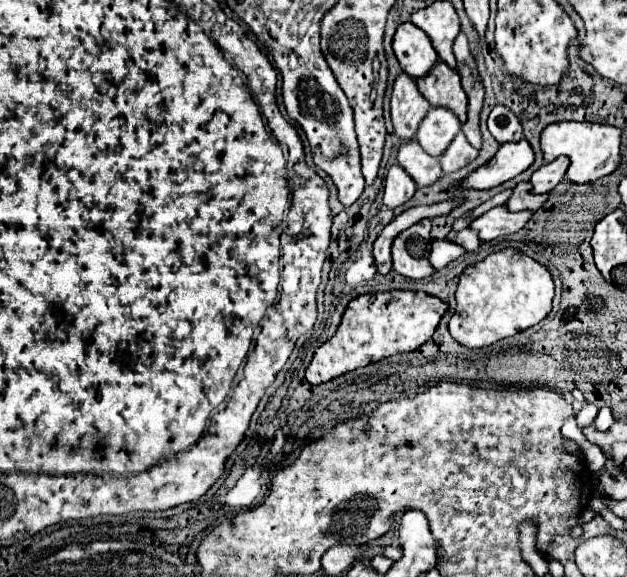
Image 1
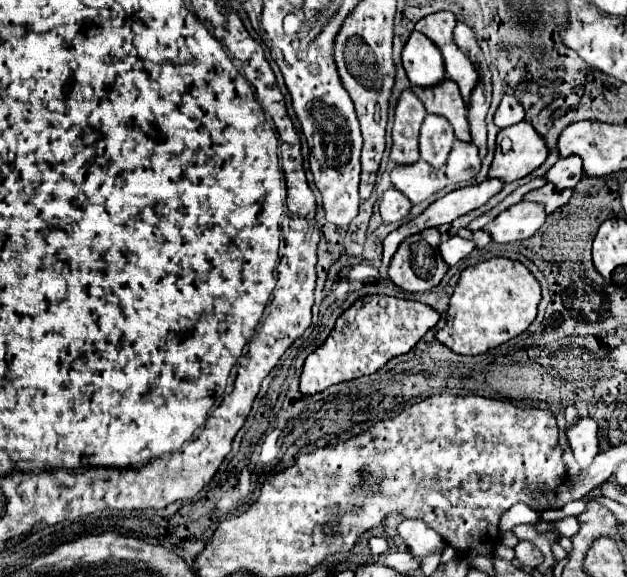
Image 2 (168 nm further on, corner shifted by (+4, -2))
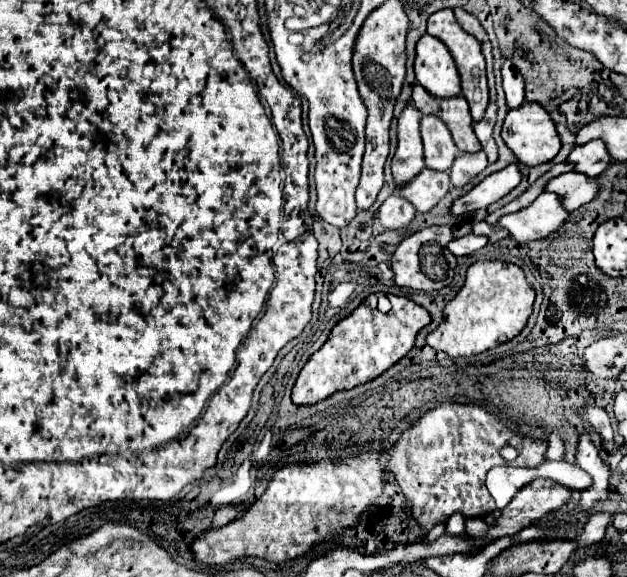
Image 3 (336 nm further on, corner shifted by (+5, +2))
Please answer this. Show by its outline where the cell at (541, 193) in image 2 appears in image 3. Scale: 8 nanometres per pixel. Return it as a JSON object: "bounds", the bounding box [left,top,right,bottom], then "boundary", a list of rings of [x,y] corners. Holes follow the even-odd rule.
{"bounds":[547,171,599,211],"boundary":[[[571,171],[571,173],[551,179],[547,185],[547,191],[561,195],[567,211],[575,211],[591,203],[591,199],[595,199],[595,195],[599,193],[599,179],[587,177],[579,171]]]}

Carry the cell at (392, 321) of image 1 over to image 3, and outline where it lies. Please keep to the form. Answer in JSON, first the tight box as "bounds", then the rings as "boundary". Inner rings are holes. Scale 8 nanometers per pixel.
{"bounds":[293,293,431,405],"boundary":[[[373,293],[349,317],[333,327],[325,345],[315,355],[311,355],[297,377],[293,387],[295,405],[315,405],[337,391],[369,383],[411,351],[417,333],[429,325],[431,317],[421,305],[405,297],[389,295],[389,299],[393,305],[389,313],[381,313],[377,309],[377,293]]]}

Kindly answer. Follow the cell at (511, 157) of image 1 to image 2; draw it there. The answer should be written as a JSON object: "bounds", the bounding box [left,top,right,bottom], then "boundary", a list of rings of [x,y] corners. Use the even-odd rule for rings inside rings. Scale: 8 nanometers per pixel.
{"bounds":[488,121,548,183],"boundary":[[[526,121],[502,129],[496,139],[488,179],[504,179],[504,183],[522,179],[540,167],[546,155],[548,147],[544,139]]]}

